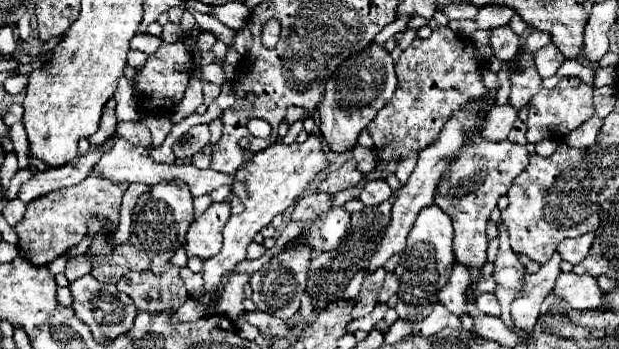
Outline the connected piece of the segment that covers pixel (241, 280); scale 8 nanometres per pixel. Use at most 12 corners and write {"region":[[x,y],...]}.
{"region":[[233,273],[223,287],[219,315],[237,319],[245,311],[249,273]]}

